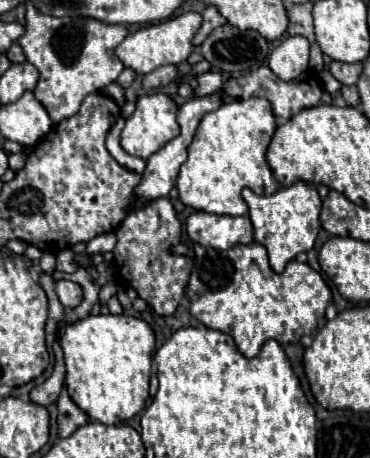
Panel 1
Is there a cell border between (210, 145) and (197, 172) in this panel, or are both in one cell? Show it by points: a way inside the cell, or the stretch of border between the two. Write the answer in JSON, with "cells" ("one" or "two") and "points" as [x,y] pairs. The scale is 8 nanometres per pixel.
{"cells":"one","points":[[203,159]]}

